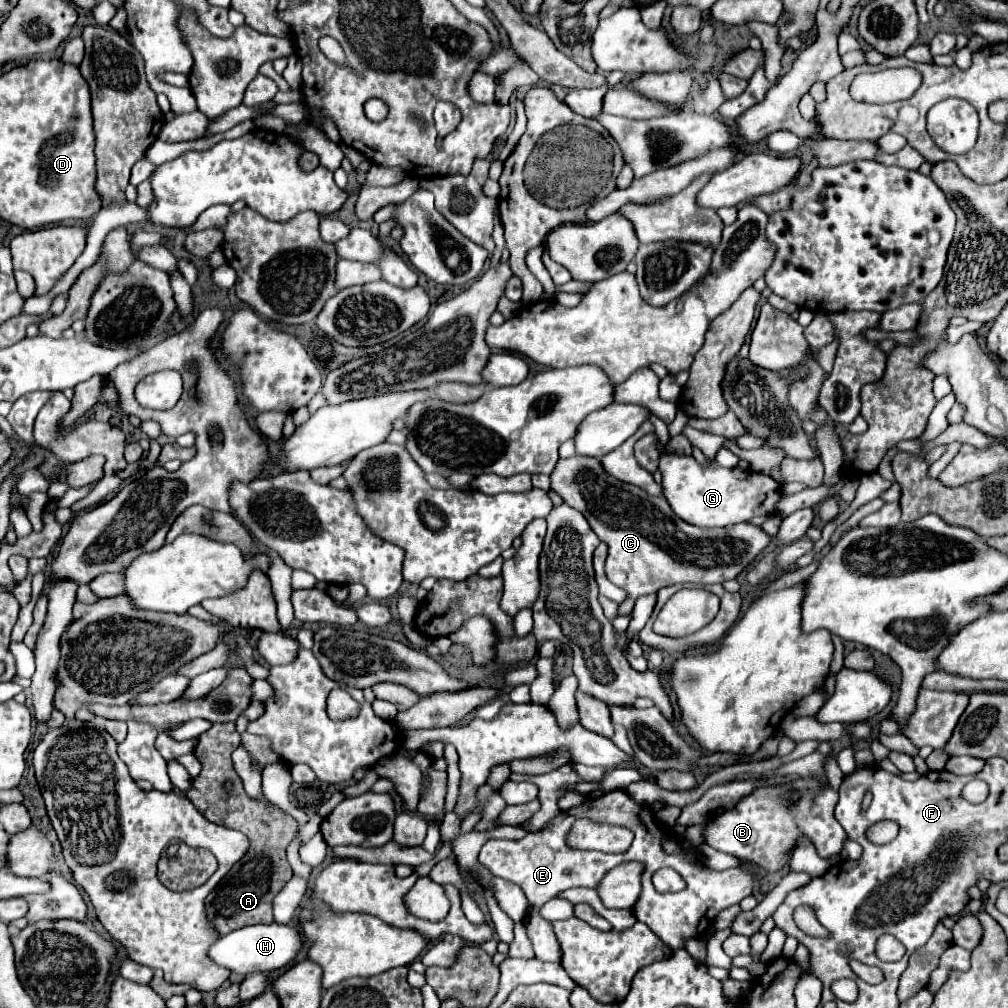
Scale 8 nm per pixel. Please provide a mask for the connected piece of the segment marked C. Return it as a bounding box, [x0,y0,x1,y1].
[551,455,771,615]

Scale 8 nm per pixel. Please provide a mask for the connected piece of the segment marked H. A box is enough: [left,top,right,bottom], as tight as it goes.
[207,925,307,975]

